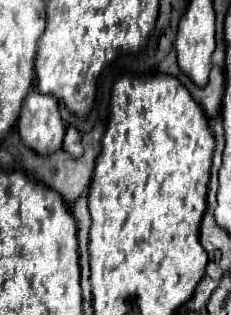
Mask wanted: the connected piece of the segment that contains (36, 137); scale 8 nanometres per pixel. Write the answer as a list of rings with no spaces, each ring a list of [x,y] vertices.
[[[33,86],[21,104],[17,122],[23,144],[37,154],[51,154],[61,148],[65,124],[59,116],[57,100],[49,94],[39,94]]]

